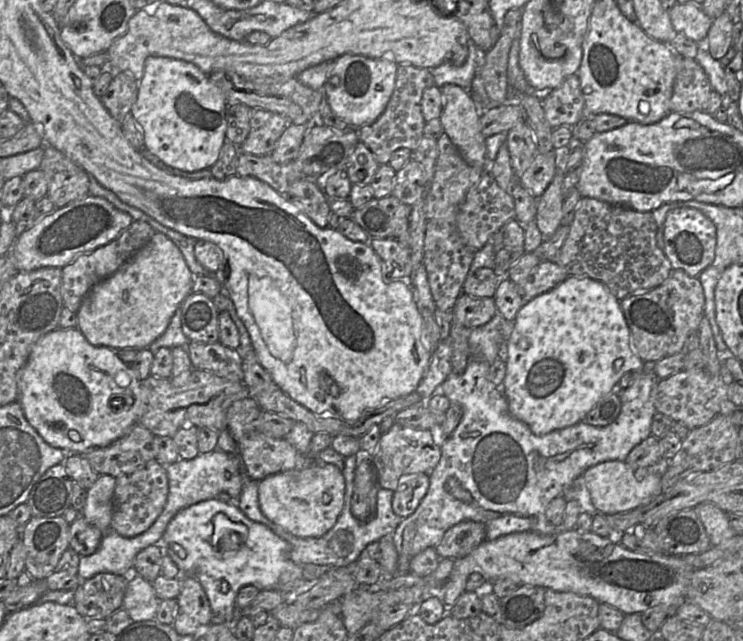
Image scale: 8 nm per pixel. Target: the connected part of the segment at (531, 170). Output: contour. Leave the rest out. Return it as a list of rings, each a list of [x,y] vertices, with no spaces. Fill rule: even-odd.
[[[538,153],[527,168],[519,177],[519,184],[522,185],[533,197],[539,198],[551,183],[555,174],[555,154]]]

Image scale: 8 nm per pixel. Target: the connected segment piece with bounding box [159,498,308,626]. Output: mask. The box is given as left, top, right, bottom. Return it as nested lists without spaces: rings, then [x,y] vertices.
[[[217,498],[203,500],[180,510],[169,522],[159,542],[180,570],[180,577],[196,578],[210,604],[213,624],[233,625],[235,598],[240,588],[253,585],[259,590],[277,590],[293,597],[307,587],[303,566],[290,558],[290,545],[266,525],[250,520],[235,502],[224,503]]]

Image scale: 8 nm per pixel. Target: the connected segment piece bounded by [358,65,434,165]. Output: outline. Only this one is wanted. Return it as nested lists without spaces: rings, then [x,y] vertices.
[[[398,65],[395,88],[385,111],[374,123],[358,129],[360,142],[372,152],[379,165],[388,164],[392,154],[399,149],[417,149],[426,124],[421,113],[422,95],[425,89],[432,86],[434,78],[429,69]]]

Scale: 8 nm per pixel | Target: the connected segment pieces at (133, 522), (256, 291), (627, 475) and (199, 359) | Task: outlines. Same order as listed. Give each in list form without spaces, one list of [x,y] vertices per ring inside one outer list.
[[[156,459],[138,467],[134,472],[116,478],[113,514],[110,530],[123,537],[135,537],[146,531],[163,511],[168,496],[166,465]]]
[[[248,277],[248,306],[271,355],[282,363],[290,363],[296,346],[291,307],[271,278]]]
[[[606,461],[594,465],[583,473],[591,503],[600,514],[624,513],[649,503],[661,492],[661,473],[647,468],[632,468],[625,461]]]
[[[189,342],[187,353],[193,369],[209,371],[221,378],[243,382],[243,360],[236,350],[219,342]]]

